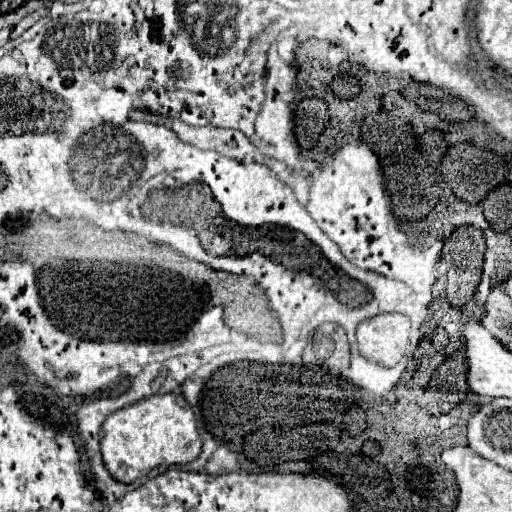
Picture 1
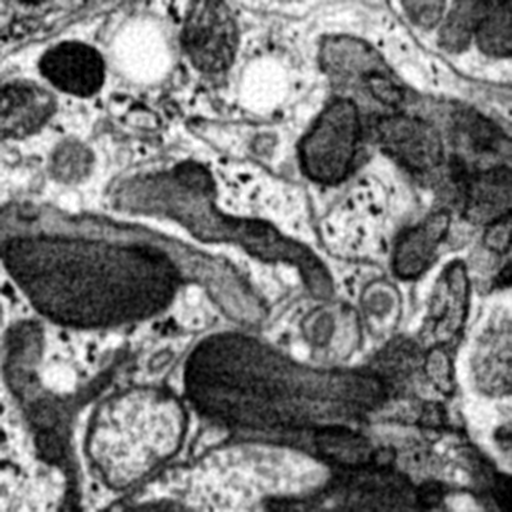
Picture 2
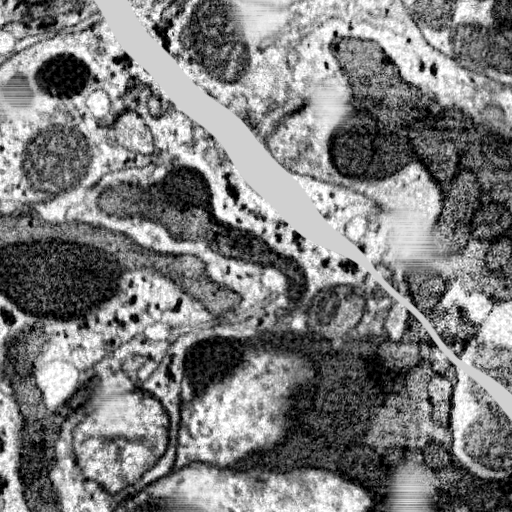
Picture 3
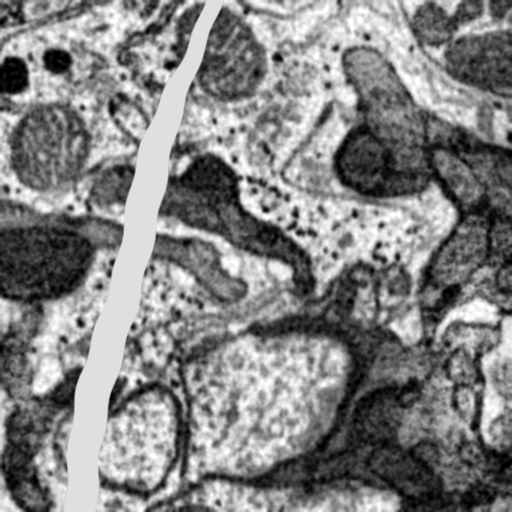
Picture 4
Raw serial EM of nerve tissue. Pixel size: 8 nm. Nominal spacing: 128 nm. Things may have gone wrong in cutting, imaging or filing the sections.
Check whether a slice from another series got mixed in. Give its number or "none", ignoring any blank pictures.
none

